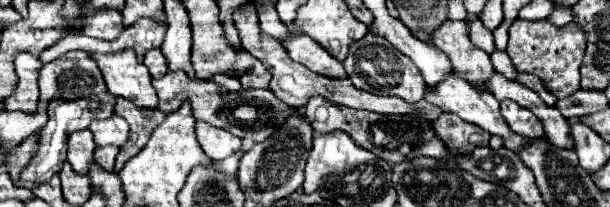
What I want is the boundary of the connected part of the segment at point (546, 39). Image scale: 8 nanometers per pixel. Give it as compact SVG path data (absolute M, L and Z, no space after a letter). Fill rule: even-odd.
M516 19L510 25L508 33L510 33L510 41L508 41L506 53L510 55L510 59L518 71L538 75L544 81L546 89L556 99L564 99L580 89L580 71L578 69L580 69L582 55L586 49L586 41L584 41L586 37L582 35L582 31L578 31L578 27L574 27L574 23L568 23L564 27L554 27L548 21Z

